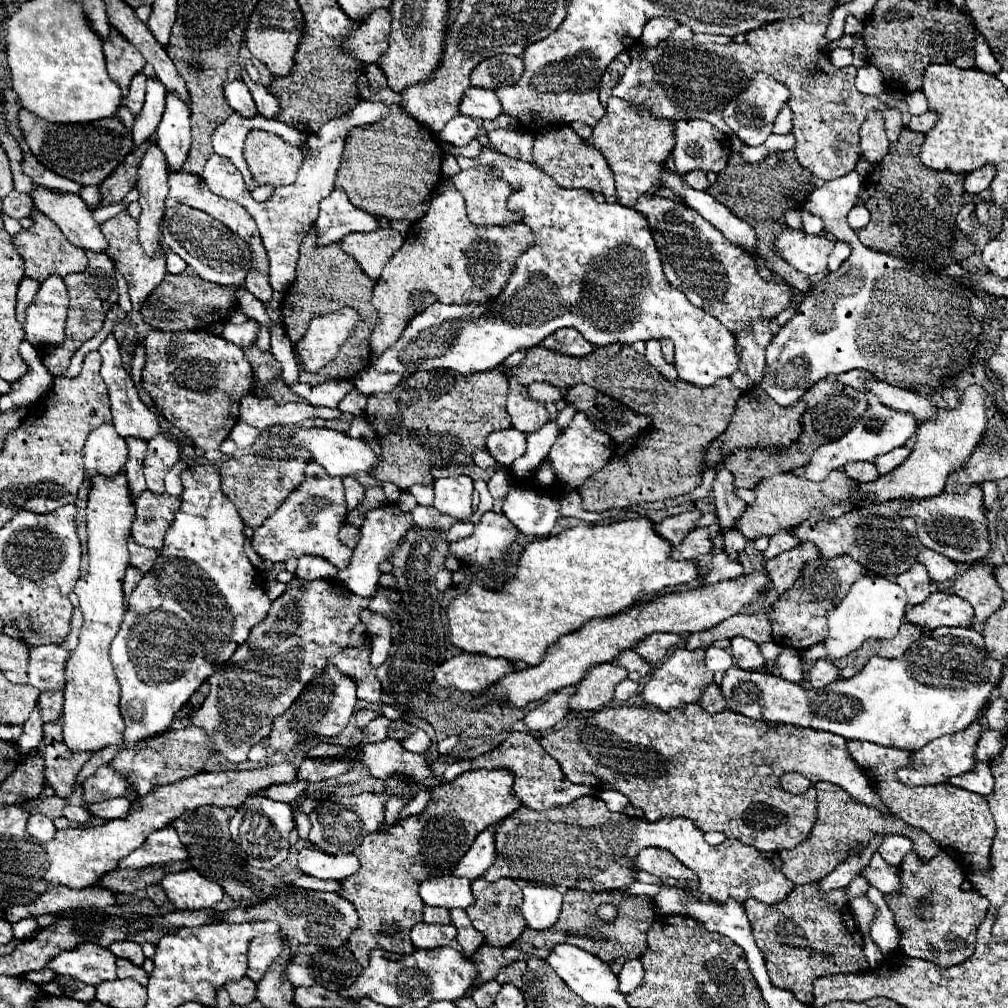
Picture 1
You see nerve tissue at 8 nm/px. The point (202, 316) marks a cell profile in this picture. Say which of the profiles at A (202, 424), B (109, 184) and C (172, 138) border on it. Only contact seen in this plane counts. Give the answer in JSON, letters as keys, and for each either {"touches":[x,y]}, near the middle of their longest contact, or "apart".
{"A":{"touches":[182,330]},"B":"apart","C":"apart"}

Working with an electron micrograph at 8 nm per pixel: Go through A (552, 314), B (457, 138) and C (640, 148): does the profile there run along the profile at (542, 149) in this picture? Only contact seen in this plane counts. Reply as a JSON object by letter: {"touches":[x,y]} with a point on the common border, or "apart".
{"A":{"touches":[557,182]},"B":"apart","C":{"touches":[607,165]}}

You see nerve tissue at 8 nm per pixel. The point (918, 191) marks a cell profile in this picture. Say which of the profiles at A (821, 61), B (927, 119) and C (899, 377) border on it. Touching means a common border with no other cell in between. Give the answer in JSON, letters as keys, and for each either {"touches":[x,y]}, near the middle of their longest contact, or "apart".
{"A":{"touches":[899,135]},"B":{"touches":[915,131]},"C":{"touches":[882,251]}}

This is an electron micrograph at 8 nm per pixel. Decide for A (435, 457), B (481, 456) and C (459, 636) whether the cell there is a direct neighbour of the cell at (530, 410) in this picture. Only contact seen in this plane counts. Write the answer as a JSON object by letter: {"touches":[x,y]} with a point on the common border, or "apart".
{"A":{"touches":[506,402]},"B":"apart","C":"apart"}

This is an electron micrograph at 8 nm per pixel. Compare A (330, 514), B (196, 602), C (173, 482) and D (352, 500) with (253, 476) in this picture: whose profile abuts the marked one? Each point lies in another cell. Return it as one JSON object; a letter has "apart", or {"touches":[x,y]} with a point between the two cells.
{"A":{"touches":[285,498]},"B":{"touches":[227,496]},"C":"apart","D":"apart"}

